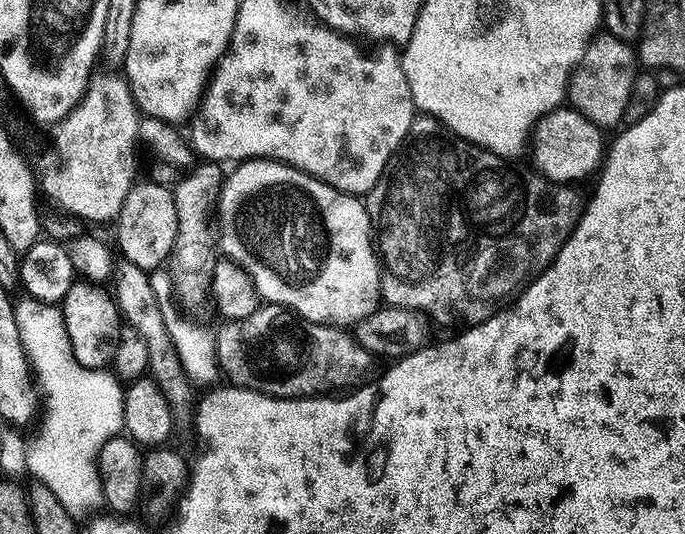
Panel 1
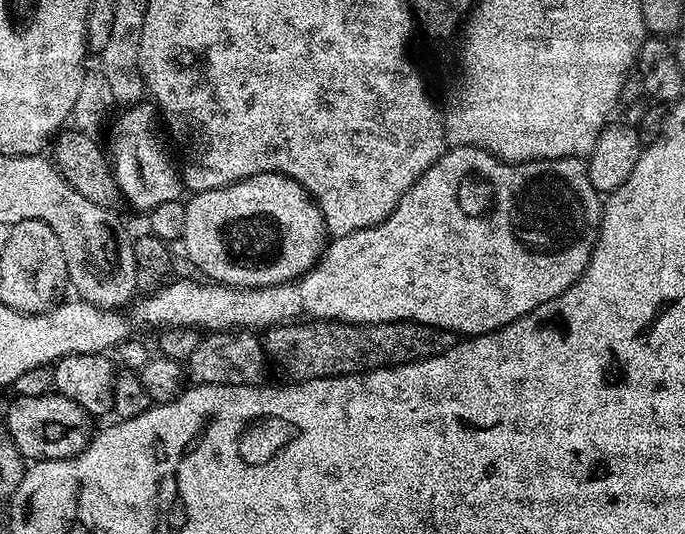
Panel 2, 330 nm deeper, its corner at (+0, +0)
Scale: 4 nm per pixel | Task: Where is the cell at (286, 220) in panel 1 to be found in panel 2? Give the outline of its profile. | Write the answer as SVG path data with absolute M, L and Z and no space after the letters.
M263 172L218 190L195 193L184 205L186 230L182 247L188 260L209 281L238 288L289 284L315 266L326 247L324 219L305 188L281 172Z

